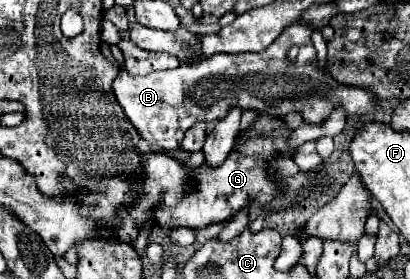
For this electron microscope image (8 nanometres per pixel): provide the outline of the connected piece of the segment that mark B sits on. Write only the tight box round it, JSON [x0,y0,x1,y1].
[114,23,378,149]

